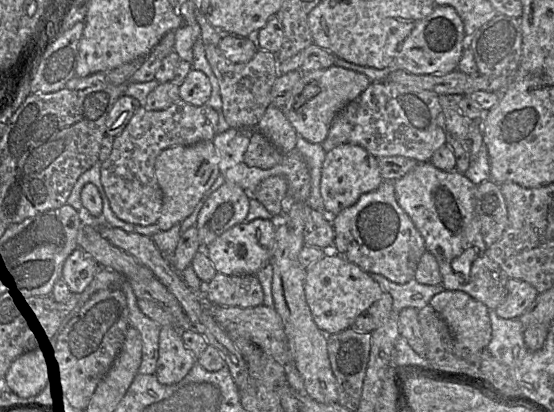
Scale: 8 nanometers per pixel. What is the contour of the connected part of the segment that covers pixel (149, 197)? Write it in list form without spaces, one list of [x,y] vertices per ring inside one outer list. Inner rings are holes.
[[[181,98],[165,110],[147,110],[140,106],[131,117],[124,130],[114,138],[108,158],[100,166],[100,180],[112,212],[131,224],[155,224],[160,216],[163,193],[155,176],[155,161],[165,149],[173,146],[190,146],[200,142],[212,141],[216,135],[218,113],[208,104],[193,106]]]

